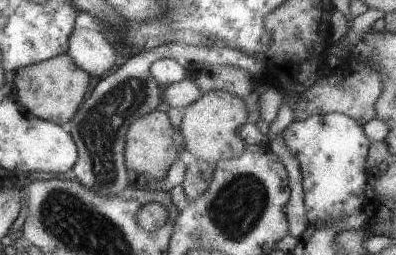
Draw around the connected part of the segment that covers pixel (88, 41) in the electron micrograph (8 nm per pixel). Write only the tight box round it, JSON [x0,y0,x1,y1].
[67,28,116,77]

